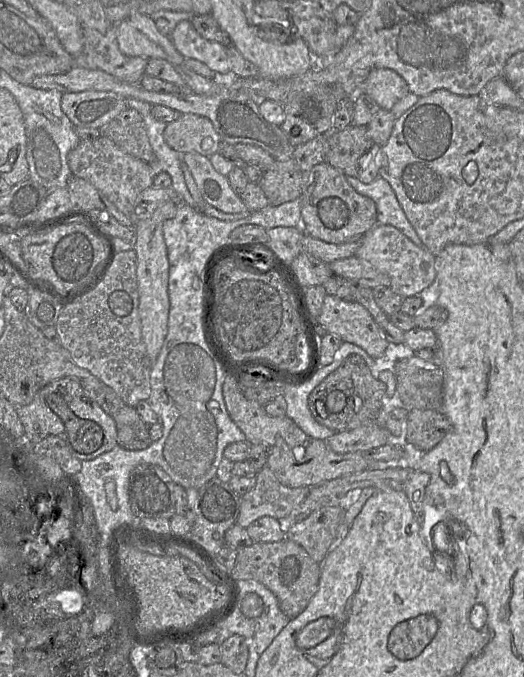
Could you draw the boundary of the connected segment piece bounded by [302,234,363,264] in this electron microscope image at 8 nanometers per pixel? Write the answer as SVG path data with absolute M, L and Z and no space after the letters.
M305 234L302 239L302 252L330 264L337 260L355 256L355 253L362 244L362 240L363 237L352 242L332 244Z

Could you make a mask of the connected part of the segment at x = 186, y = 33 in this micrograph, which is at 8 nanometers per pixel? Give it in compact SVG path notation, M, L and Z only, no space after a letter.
M180 21L172 31L170 39L183 57L204 63L216 75L231 75L227 47L203 38L190 21Z

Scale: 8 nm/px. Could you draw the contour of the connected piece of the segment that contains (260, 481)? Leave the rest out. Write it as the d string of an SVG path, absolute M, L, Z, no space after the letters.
M268 466L262 468L255 479L254 488L241 496L237 524L244 528L264 516L284 521L306 499L311 489L283 485Z

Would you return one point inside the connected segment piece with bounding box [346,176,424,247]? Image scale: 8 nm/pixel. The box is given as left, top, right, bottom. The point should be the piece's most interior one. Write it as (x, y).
(389, 211)

